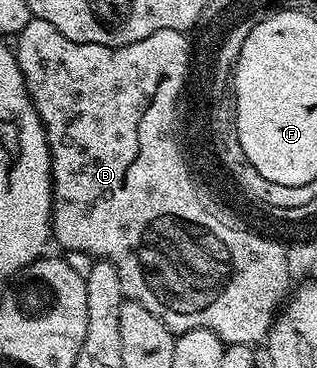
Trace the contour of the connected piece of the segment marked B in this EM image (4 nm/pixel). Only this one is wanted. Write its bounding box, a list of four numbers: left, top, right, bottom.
[16,17,292,346]

